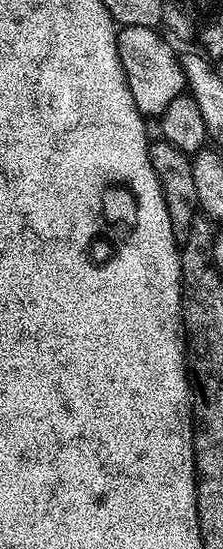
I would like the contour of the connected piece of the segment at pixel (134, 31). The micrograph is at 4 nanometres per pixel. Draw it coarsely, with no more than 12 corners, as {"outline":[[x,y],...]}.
{"outline":[[157,28],[118,30],[139,113],[157,118],[184,73]]}

